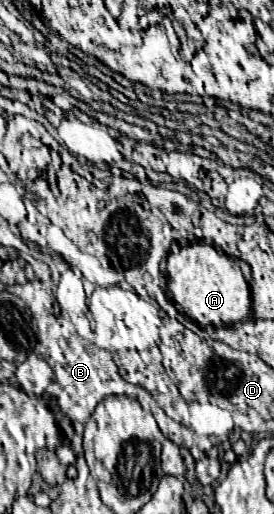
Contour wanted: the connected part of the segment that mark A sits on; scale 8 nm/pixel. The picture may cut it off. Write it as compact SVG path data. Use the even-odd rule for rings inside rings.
M193 243L171 251L167 257L167 289L173 303L199 327L235 323L251 311L251 291L239 263L207 243Z

